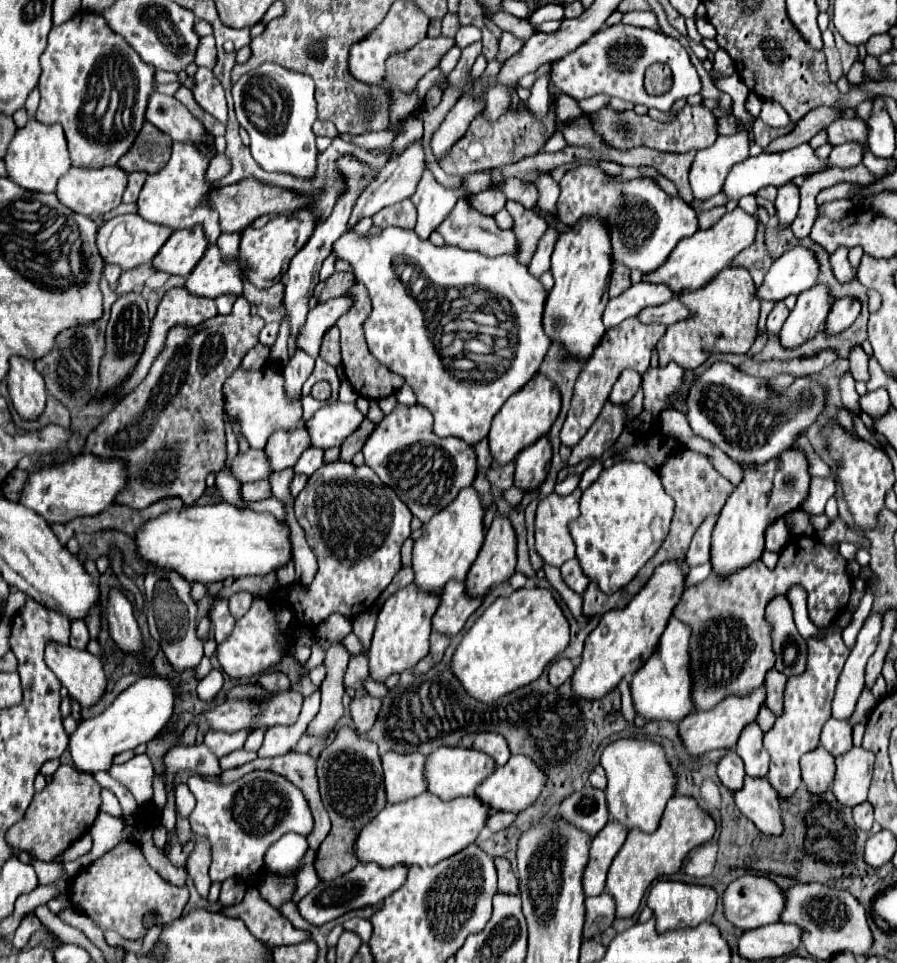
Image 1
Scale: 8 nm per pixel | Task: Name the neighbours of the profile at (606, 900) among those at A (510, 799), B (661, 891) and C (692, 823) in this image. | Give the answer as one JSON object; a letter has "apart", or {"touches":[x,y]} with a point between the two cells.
{"A":"apart","B":"apart","C":{"touches":[614,902]}}

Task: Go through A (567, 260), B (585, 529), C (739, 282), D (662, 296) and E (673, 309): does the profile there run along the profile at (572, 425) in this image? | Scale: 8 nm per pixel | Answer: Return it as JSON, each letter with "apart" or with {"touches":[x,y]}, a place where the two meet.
{"A":{"touches":[595,346]},"B":"apart","C":{"touches":[661,336]},"D":{"touches":[621,322]},"E":{"touches":[651,323]}}

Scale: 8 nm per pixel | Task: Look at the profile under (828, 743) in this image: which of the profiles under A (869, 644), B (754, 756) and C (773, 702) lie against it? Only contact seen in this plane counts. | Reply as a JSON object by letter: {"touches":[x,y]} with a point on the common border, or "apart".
{"A":{"touches":[839,719]},"B":"apart","C":"apart"}

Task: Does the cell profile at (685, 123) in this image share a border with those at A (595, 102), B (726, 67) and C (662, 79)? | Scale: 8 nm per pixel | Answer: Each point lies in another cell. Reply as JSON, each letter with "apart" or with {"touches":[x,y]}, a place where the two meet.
{"A":{"touches":[597,110]},"B":"apart","C":"apart"}

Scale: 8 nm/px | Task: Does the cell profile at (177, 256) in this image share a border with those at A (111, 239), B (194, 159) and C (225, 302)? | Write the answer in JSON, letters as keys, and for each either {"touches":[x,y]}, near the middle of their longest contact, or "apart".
{"A":{"touches":[161,246]},"B":{"touches":[195,226]},"C":"apart"}

